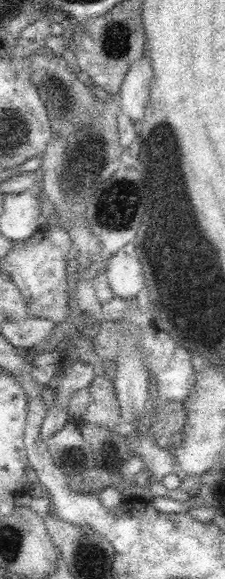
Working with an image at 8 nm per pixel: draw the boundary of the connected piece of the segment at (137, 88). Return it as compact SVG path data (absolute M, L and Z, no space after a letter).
M146 53L134 60L124 75L117 97L118 105L134 123L143 121L152 76L152 61Z

